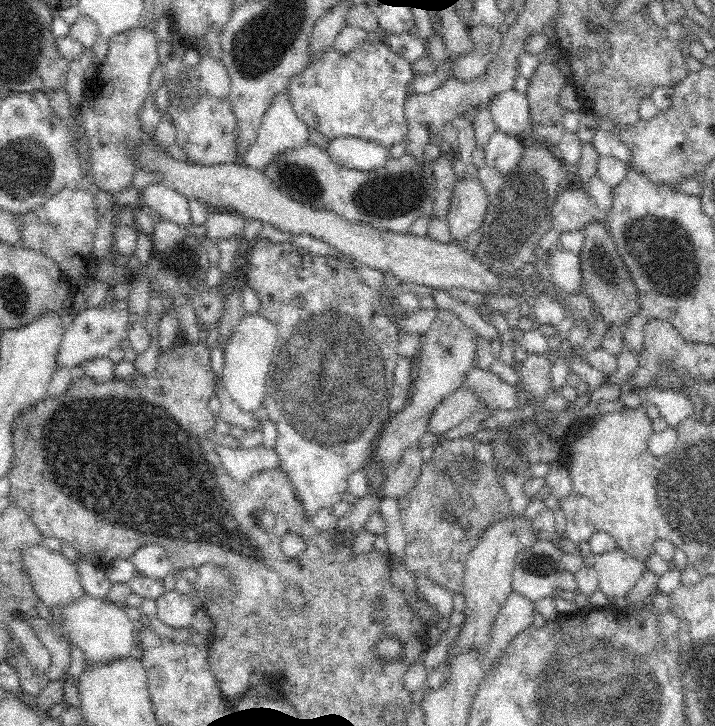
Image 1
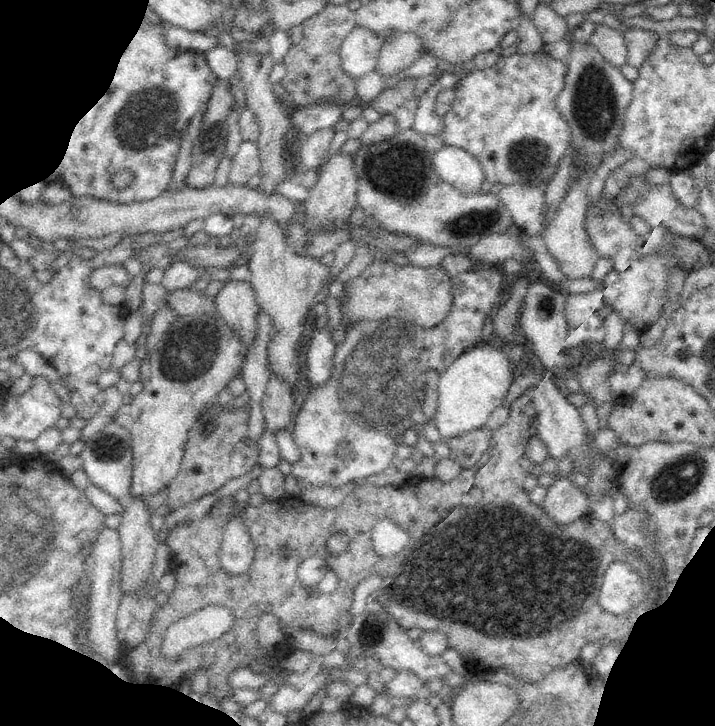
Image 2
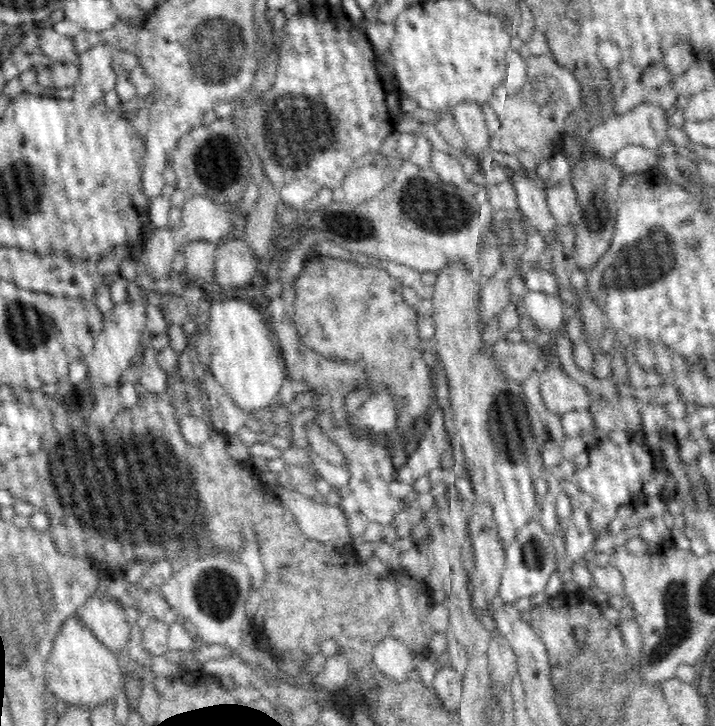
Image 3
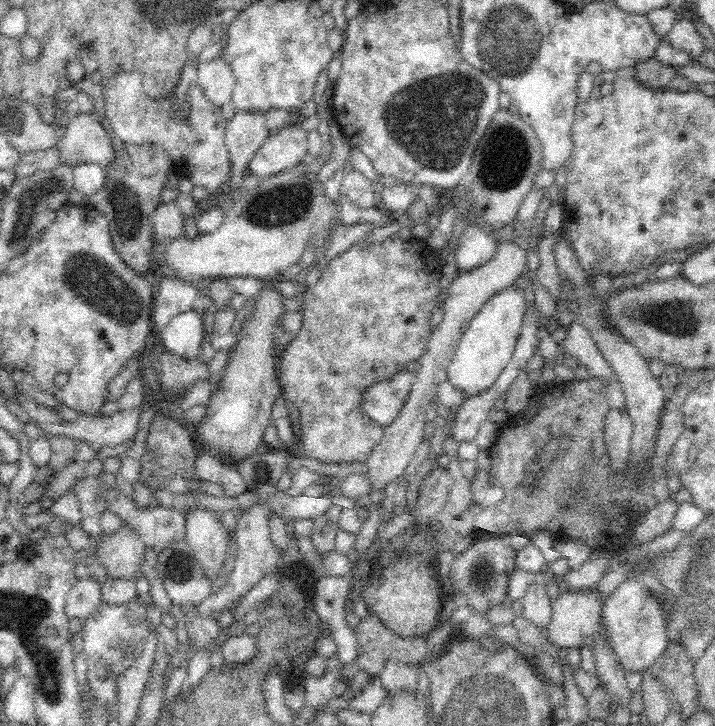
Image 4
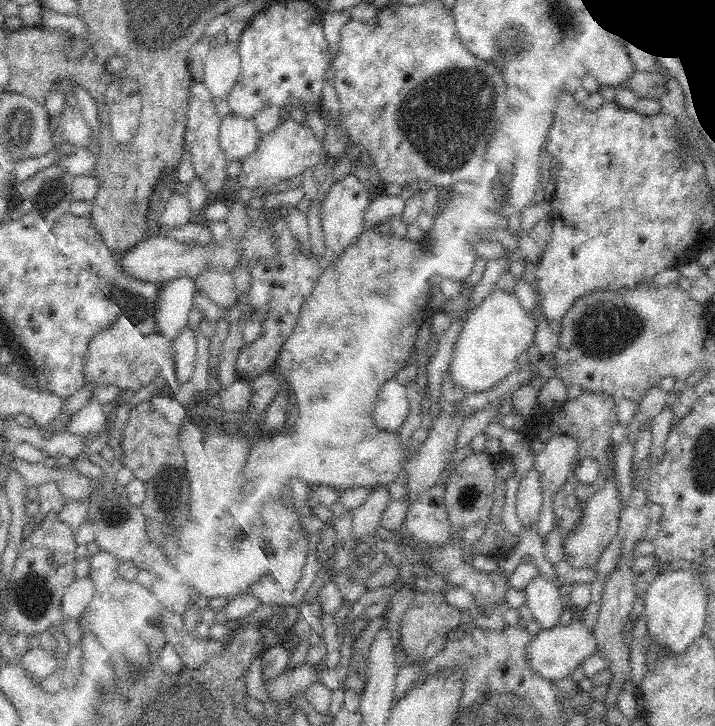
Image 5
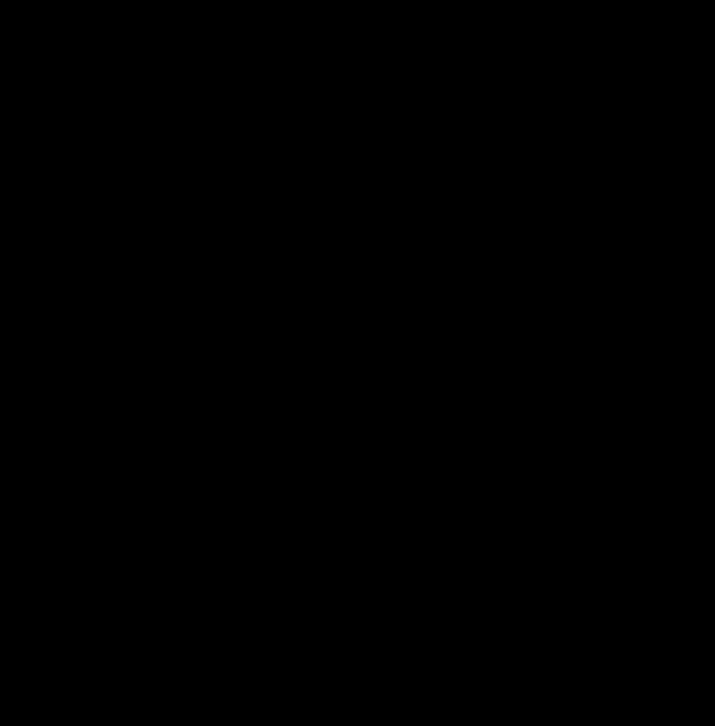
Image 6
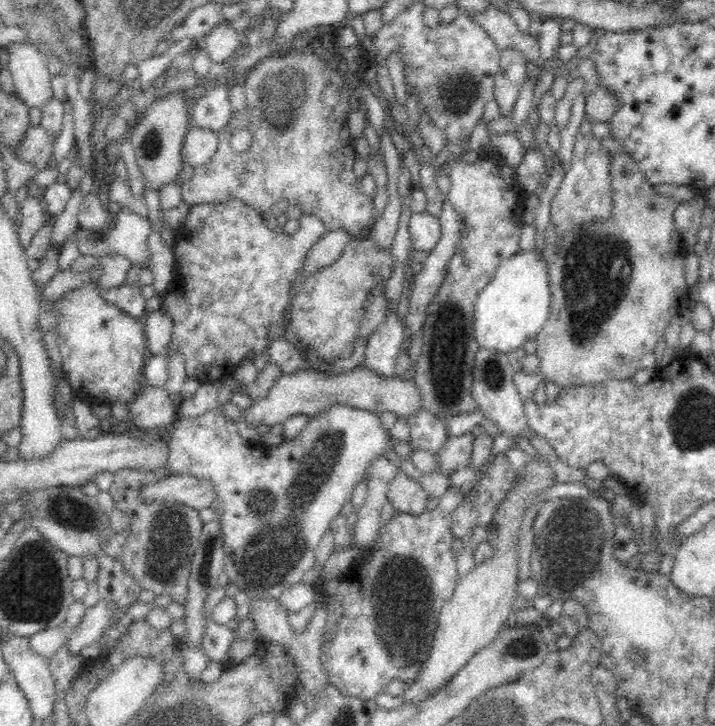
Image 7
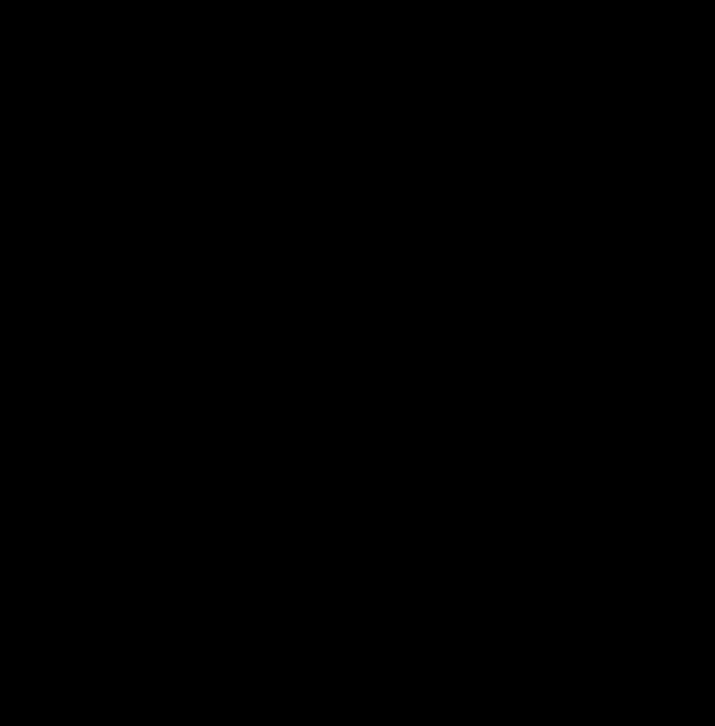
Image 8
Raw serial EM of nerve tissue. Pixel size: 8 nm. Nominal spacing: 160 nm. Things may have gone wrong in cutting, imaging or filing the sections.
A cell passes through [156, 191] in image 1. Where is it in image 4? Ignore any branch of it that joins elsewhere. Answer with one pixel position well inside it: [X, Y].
[467, 293]

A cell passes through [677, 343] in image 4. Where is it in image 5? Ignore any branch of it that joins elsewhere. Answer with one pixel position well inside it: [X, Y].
[618, 343]

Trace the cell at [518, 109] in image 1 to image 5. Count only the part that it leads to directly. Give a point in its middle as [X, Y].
[222, 66]

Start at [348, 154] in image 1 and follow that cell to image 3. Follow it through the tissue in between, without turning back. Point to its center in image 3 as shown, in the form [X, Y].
[361, 187]

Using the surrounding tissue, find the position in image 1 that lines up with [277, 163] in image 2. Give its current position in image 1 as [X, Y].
[524, 238]

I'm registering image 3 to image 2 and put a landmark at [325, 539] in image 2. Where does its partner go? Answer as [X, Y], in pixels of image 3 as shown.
[305, 562]

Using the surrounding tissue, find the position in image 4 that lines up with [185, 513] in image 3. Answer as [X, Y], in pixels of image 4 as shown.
[539, 502]

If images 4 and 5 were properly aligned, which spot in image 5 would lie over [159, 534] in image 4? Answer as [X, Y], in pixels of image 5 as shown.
[167, 518]

